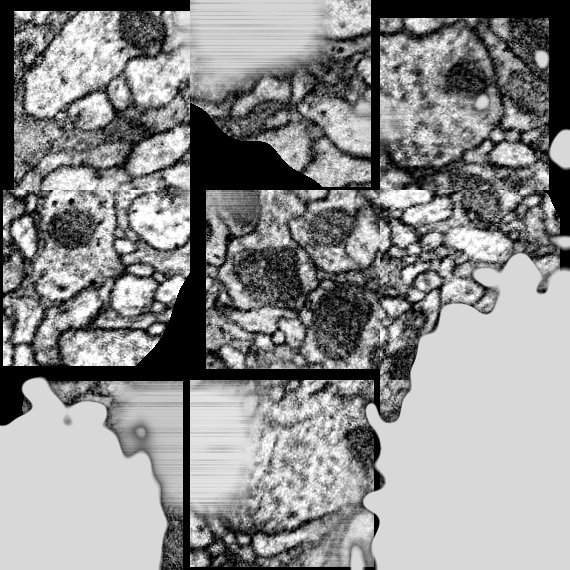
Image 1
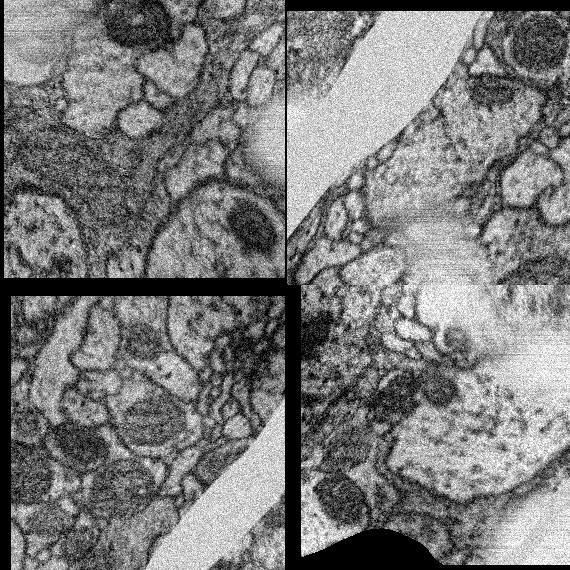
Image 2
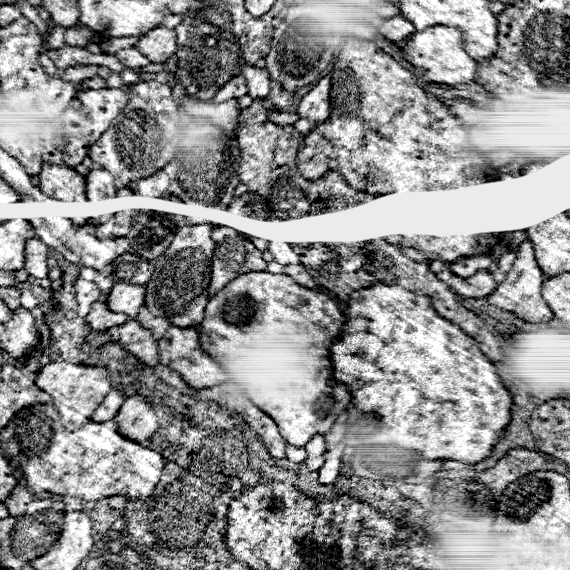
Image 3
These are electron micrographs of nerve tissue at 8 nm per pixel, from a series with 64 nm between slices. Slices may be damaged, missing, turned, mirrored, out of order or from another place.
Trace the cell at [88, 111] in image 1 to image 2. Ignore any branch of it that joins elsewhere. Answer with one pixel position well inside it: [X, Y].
[141, 118]

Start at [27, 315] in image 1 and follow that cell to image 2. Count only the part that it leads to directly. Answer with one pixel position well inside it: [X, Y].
[549, 137]

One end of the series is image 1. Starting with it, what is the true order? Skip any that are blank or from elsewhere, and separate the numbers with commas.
1, 3, 2

